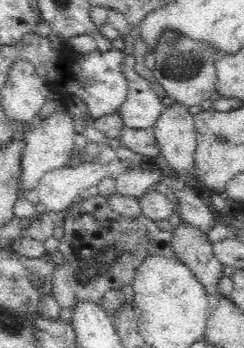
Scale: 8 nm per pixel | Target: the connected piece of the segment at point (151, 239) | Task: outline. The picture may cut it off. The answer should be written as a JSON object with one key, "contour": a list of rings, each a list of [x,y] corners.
{"contour":[[[102,195],[88,196],[71,204],[65,213],[64,236],[59,240],[57,250],[62,254],[62,263],[53,265],[50,292],[61,309],[73,309],[80,302],[102,304],[104,294],[112,288],[121,290],[134,280],[136,269],[148,256],[158,253],[174,255],[172,231],[162,230],[155,220],[140,214],[124,217],[112,210]]]}

